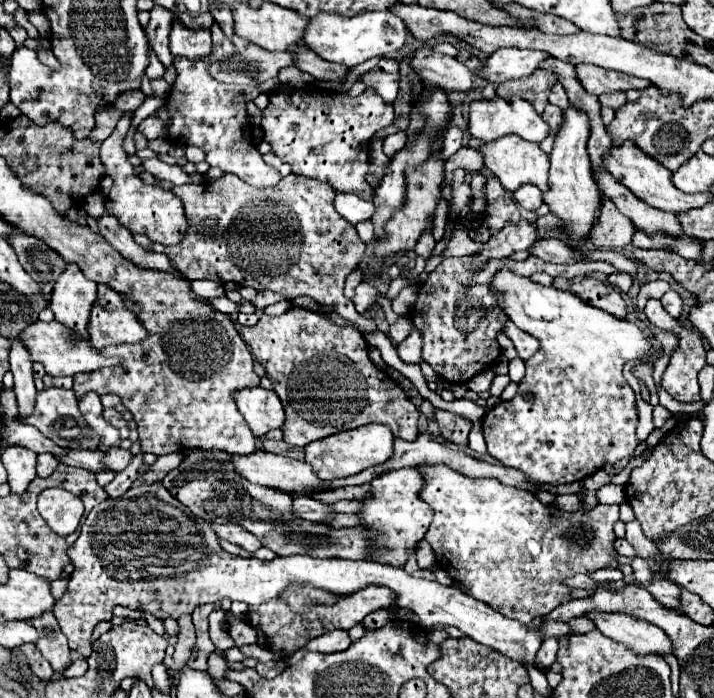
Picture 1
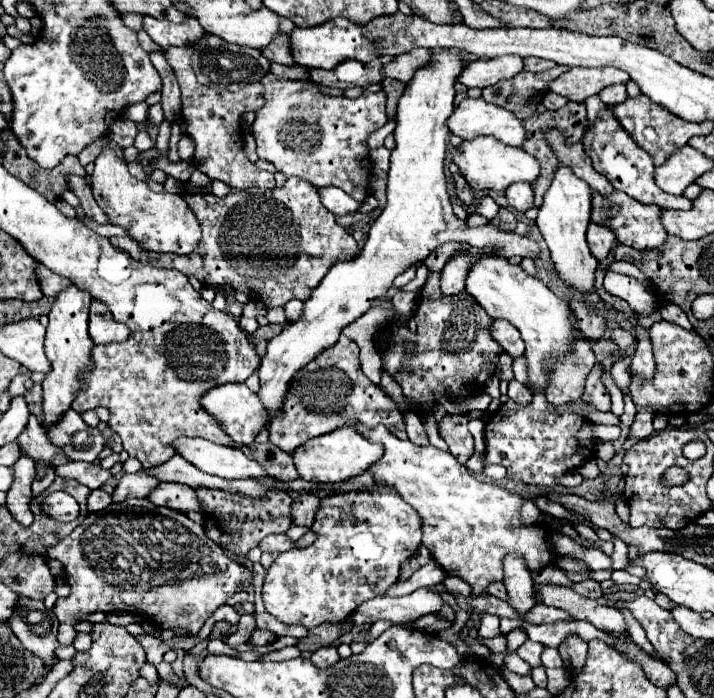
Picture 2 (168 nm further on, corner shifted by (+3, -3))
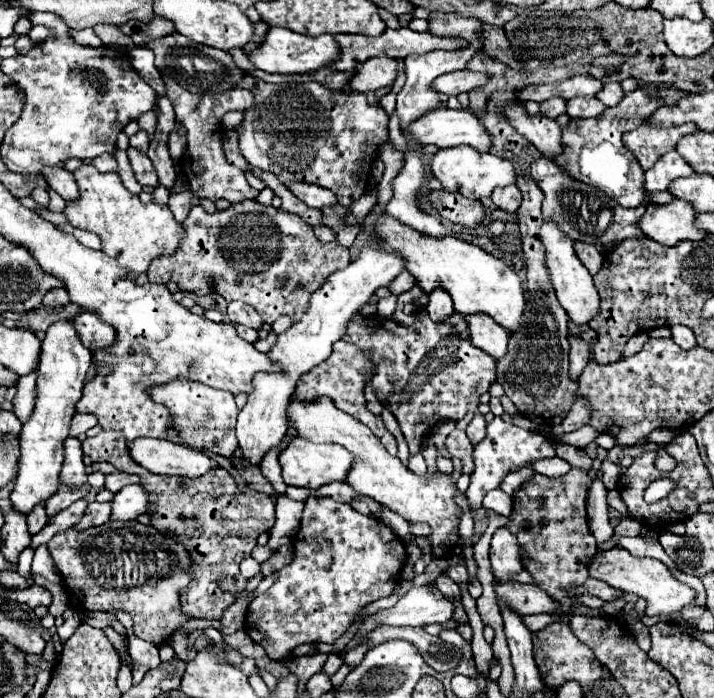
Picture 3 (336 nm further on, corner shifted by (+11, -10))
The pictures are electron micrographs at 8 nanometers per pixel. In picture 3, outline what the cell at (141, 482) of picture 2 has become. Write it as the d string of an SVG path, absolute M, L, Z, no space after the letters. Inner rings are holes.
M97 501L89 503L83 519L75 525L75 529L87 529L87 527L93 527L93 525L99 525L99 523L109 521L111 505L113 505L111 501L107 501L107 503L97 503Z

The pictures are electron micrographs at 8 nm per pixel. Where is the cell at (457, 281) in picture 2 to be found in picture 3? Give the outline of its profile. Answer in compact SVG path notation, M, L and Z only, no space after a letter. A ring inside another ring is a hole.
M437 287L429 293L429 303L427 303L427 311L429 311L429 317L435 319L435 321L441 321L445 319L445 315L451 315L453 313L453 299L451 295Z

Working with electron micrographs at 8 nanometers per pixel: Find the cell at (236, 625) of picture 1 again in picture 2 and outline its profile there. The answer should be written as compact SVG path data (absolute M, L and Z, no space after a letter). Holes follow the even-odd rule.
M259 629L259 632L253 632L251 635L250 642L255 645L255 646L266 646L268 643L272 644L277 640L277 636L268 631L268 630L263 630Z

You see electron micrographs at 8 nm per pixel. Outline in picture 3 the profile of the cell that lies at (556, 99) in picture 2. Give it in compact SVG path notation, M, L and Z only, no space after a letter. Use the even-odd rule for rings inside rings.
M561 97L547 99L547 101L541 103L541 115L549 117L549 119L555 119L557 115L565 113L565 105L567 105L567 103L565 103L565 99L561 99Z

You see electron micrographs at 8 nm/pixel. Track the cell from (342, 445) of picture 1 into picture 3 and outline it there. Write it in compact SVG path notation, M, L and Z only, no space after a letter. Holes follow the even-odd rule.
M297 437L297 439L293 439L293 443L285 451L281 451L279 463L283 469L283 481L287 485L317 489L317 487L333 483L333 481L345 481L351 467L353 467L353 455L341 445L333 445L333 443L317 445L317 443L303 439L303 437Z

